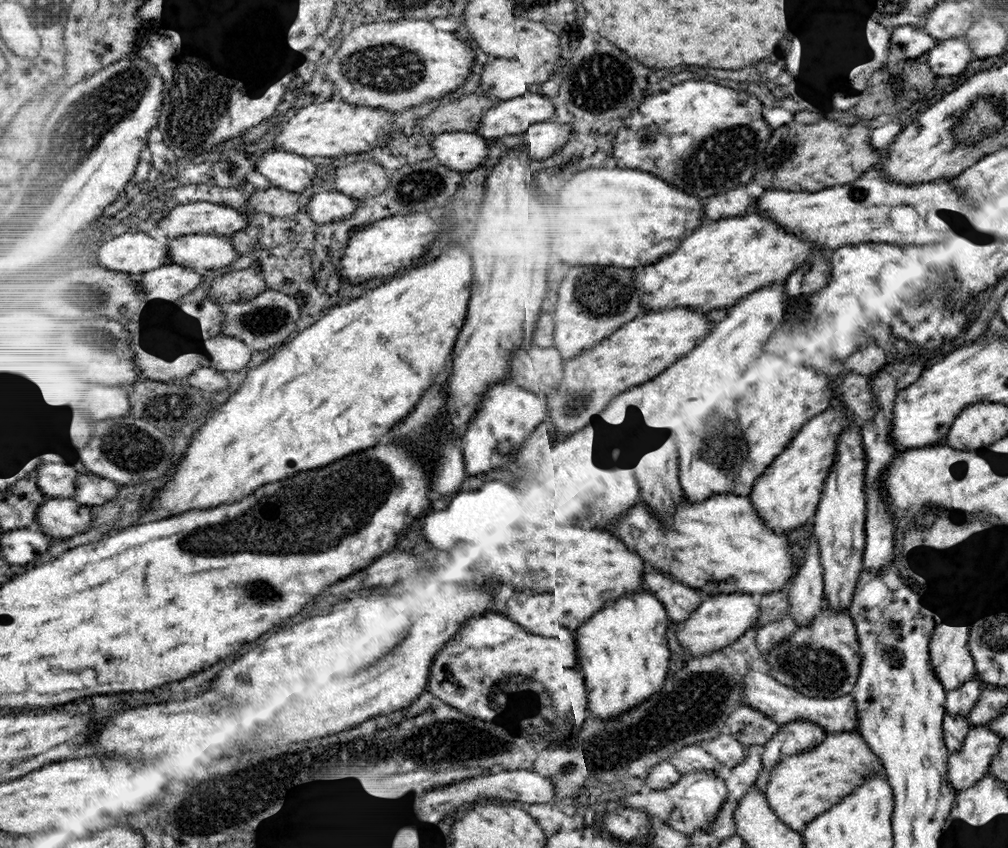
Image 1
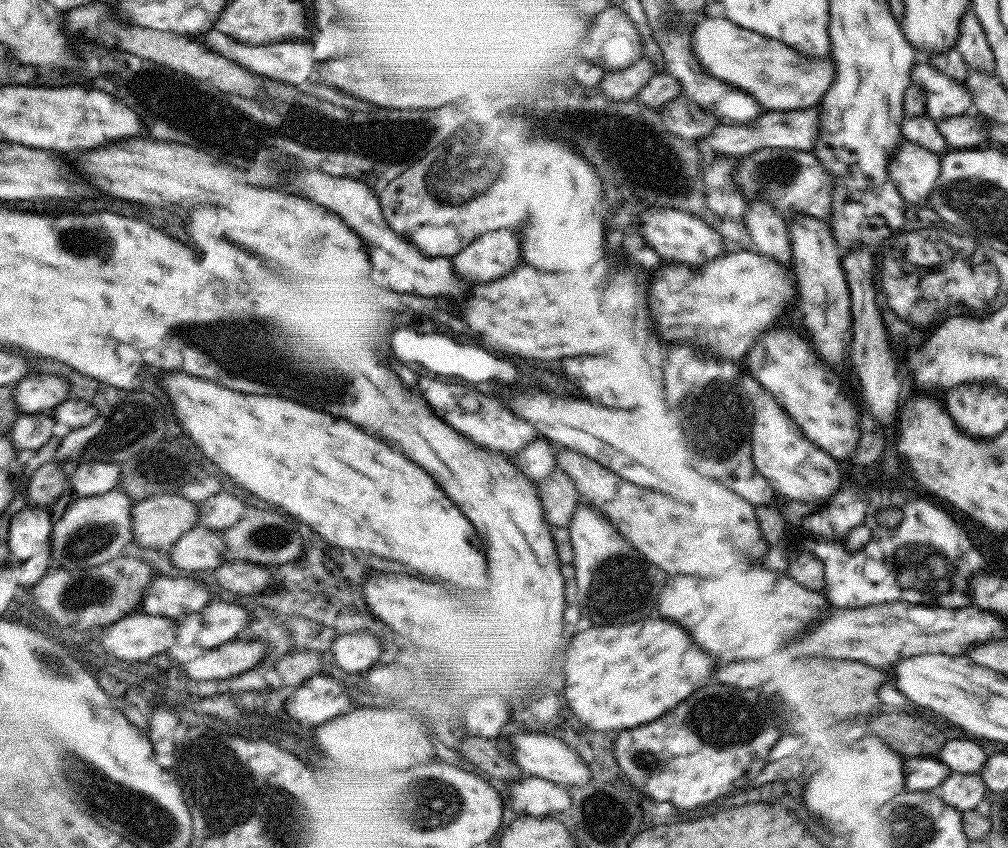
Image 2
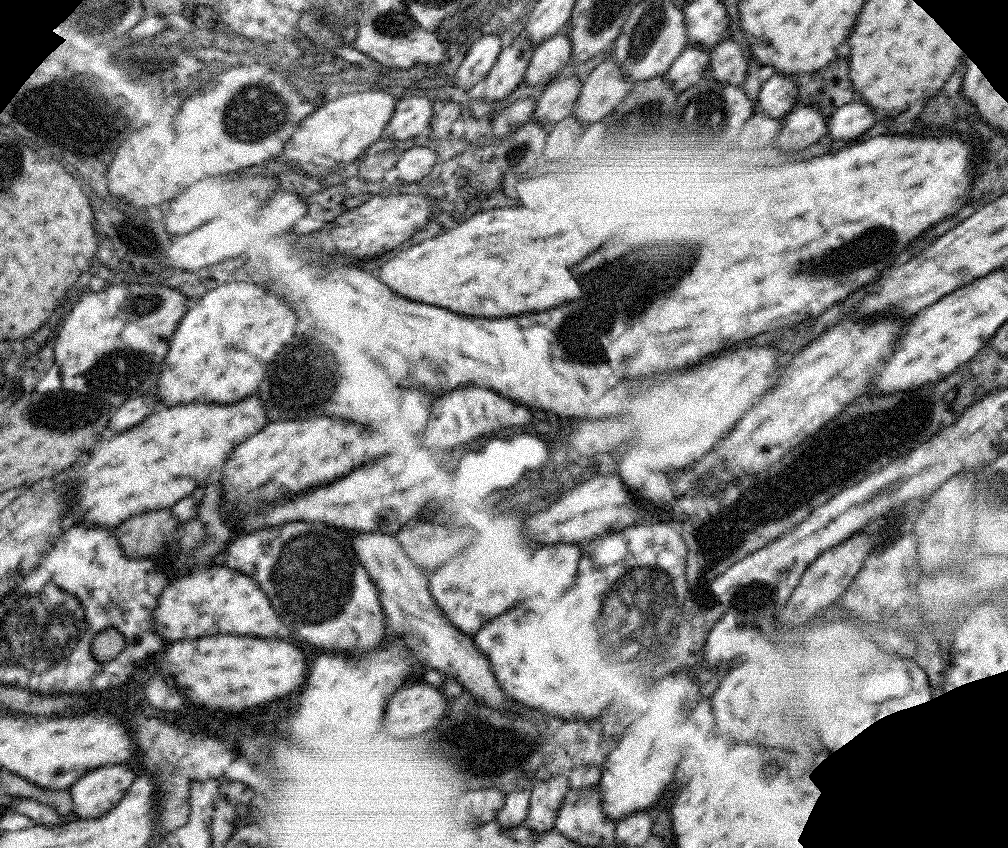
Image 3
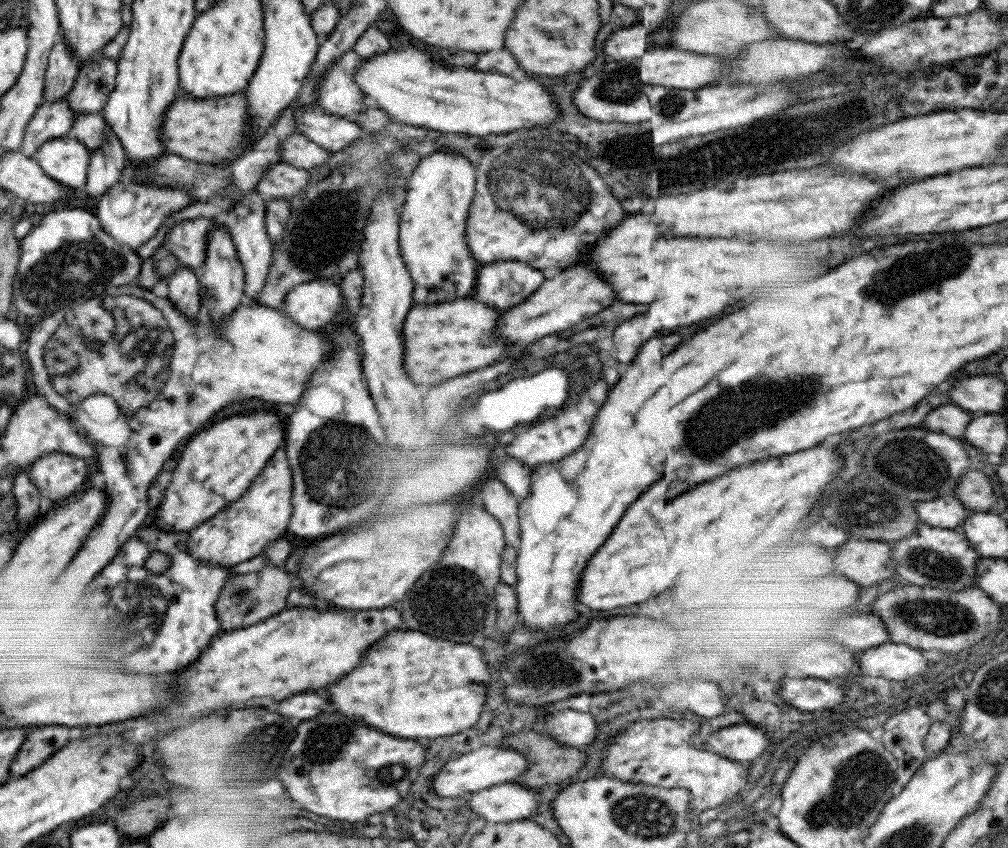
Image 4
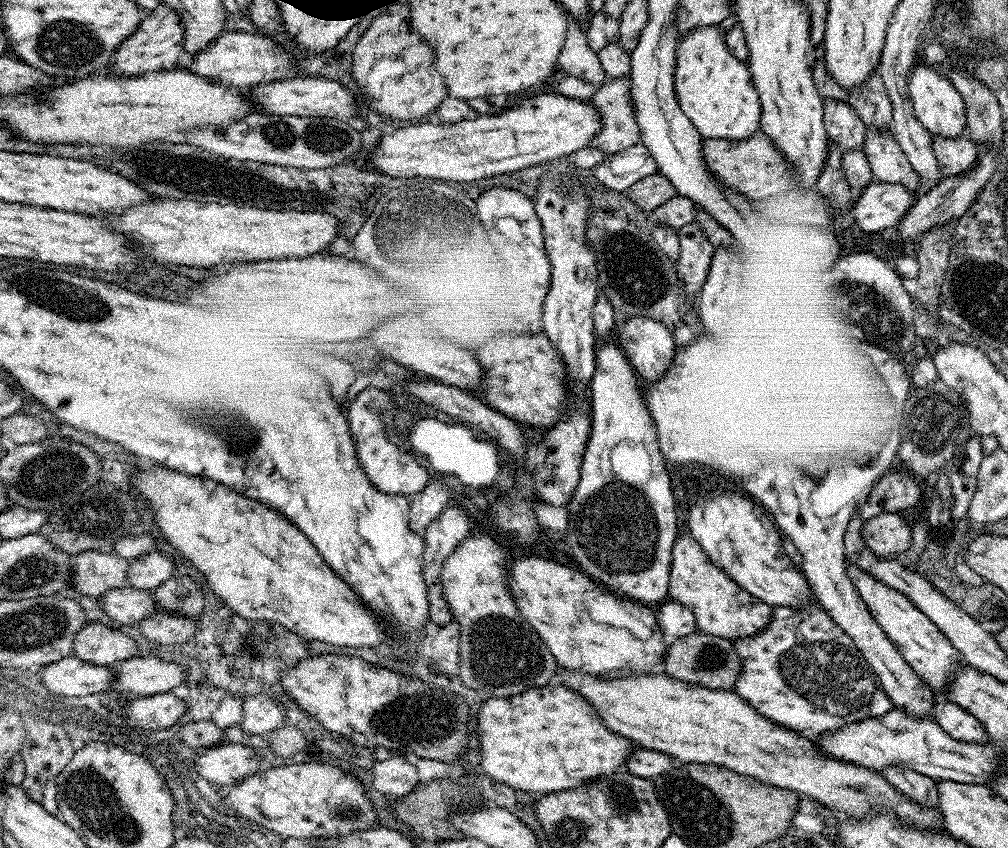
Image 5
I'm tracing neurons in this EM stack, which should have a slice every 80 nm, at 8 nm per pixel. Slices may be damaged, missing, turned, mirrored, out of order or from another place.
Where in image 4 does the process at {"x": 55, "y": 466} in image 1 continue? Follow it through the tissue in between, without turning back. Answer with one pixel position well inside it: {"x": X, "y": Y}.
{"x": 985, "y": 432}

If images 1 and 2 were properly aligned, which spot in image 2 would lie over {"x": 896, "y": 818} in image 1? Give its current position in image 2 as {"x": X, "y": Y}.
{"x": 836, "y": 30}

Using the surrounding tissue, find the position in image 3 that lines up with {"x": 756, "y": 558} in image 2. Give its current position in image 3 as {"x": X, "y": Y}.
{"x": 197, "y": 497}

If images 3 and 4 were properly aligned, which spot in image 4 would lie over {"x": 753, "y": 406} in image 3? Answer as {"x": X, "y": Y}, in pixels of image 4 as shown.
{"x": 766, "y": 231}

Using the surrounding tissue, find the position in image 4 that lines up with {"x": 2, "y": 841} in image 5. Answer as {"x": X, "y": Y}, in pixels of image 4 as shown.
{"x": 950, "y": 820}

